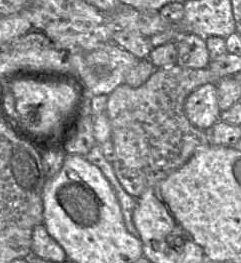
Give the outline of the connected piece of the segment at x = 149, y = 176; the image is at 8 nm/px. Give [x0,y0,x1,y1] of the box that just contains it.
[106,65,222,199]

